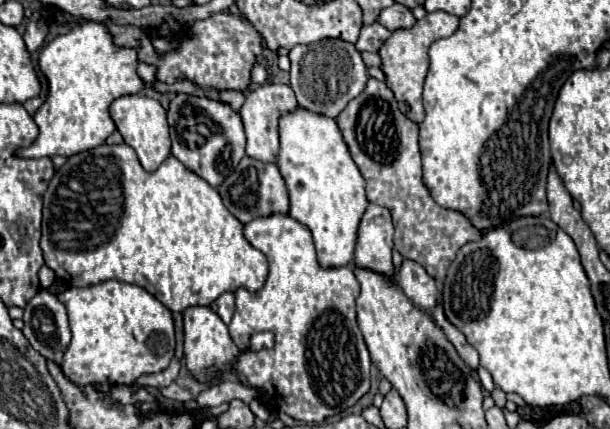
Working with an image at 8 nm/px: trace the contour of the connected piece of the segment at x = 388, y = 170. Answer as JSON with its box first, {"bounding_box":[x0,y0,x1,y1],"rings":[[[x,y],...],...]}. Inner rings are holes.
{"bounding_box":[336,77,482,281],"rings":[[[372,77],[368,79],[366,89],[336,117],[336,123],[354,163],[368,183],[366,197],[392,213],[392,223],[396,229],[394,249],[406,259],[420,263],[436,281],[442,281],[458,249],[472,239],[480,239],[482,233],[466,215],[440,207],[432,199],[422,181],[418,125],[398,111],[394,93],[388,89],[388,85]]]}

